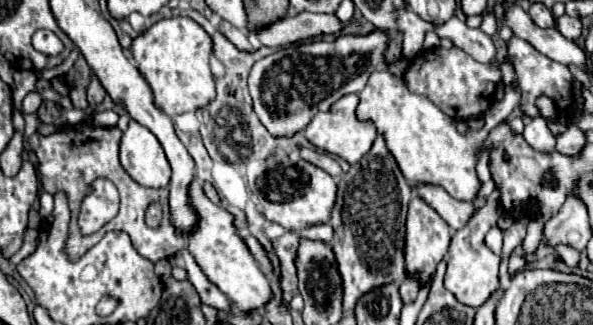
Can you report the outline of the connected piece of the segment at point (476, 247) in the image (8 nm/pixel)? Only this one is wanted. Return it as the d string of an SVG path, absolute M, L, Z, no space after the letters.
M495 190L485 200L485 204L473 214L473 218L469 220L469 224L465 228L457 230L453 234L453 238L451 238L449 264L447 264L447 274L445 274L445 288L449 292L453 292L453 296L457 298L457 302L461 302L465 306L479 308L499 288L499 262L501 262L501 258L495 256L485 246L483 238L497 224L497 218L501 216L501 212L503 212L503 208L501 208L501 202L499 202L499 190Z

